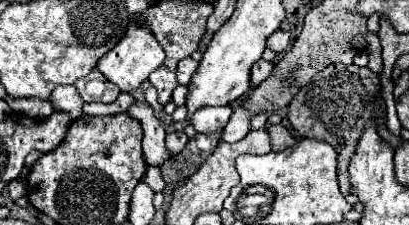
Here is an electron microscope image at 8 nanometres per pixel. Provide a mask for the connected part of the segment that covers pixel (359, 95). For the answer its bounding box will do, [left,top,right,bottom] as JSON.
[288,65,380,195]

